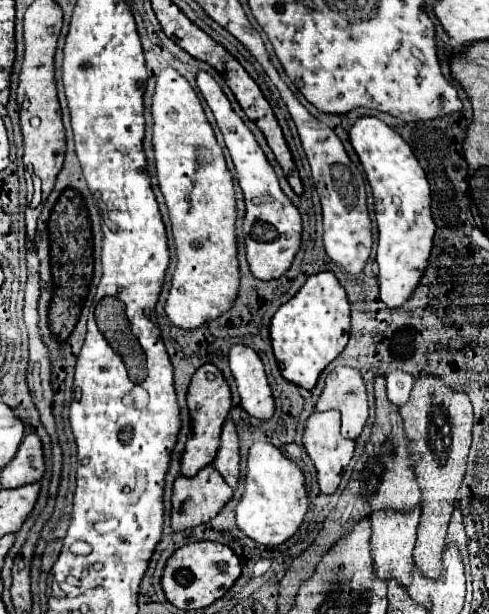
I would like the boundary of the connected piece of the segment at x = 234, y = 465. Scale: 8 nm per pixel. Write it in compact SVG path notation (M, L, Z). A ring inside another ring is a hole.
M228 418L222 426L220 446L218 446L218 452L216 452L216 458L214 458L212 466L222 474L226 484L232 486L232 488L236 488L236 484L238 484L238 462L240 462L240 454L238 454L236 426Z

